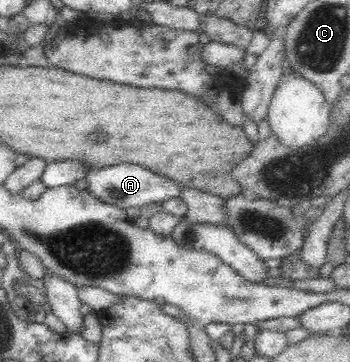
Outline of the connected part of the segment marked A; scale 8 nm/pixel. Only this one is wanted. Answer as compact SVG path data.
M120 163L99 168L96 172L90 170L83 178L86 182L86 191L101 202L115 205L123 210L129 207L143 208L149 203L161 203L164 199L180 196L181 185L157 175L138 164Z

